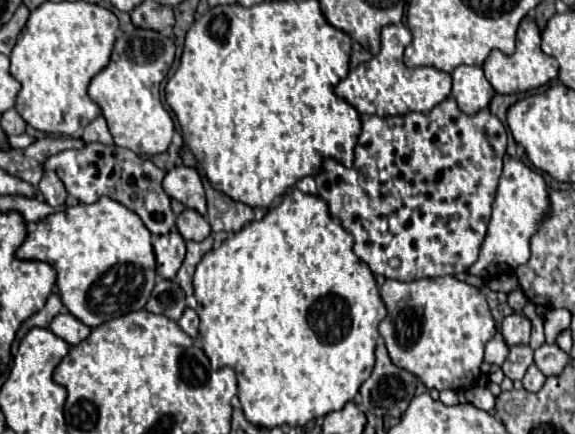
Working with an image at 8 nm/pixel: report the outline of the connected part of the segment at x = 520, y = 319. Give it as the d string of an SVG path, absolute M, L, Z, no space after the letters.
M511 314L503 320L501 324L501 336L507 342L507 346L513 344L525 344L529 346L529 336L531 336L531 322L529 318L521 314Z

